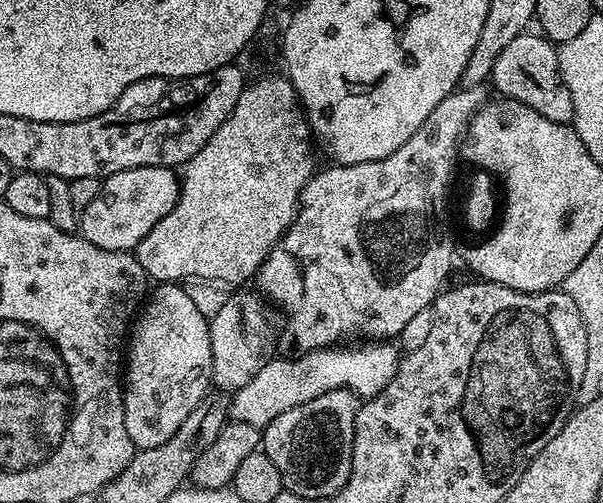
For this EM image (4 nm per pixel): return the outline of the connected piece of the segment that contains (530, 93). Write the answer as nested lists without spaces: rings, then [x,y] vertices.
[[[525,32],[514,36],[498,60],[494,60],[494,68],[490,79],[491,85],[496,85],[496,94],[505,98],[513,98],[534,112],[542,112],[548,120],[571,123],[574,104],[570,100],[570,88],[562,80],[562,72],[556,55],[557,47],[544,37],[543,33]]]

